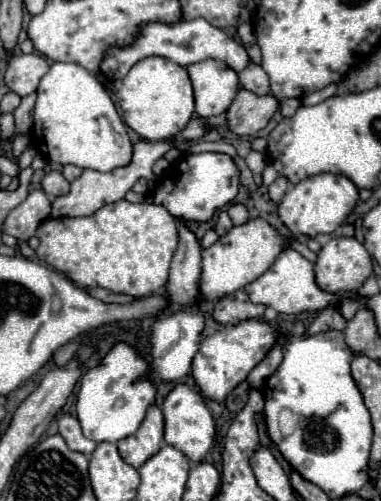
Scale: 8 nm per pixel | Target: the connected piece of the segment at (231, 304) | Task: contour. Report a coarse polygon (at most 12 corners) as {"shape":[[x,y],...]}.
{"shape":[[245,291],[219,299],[213,319],[237,325],[261,319],[265,305],[249,301]]}

